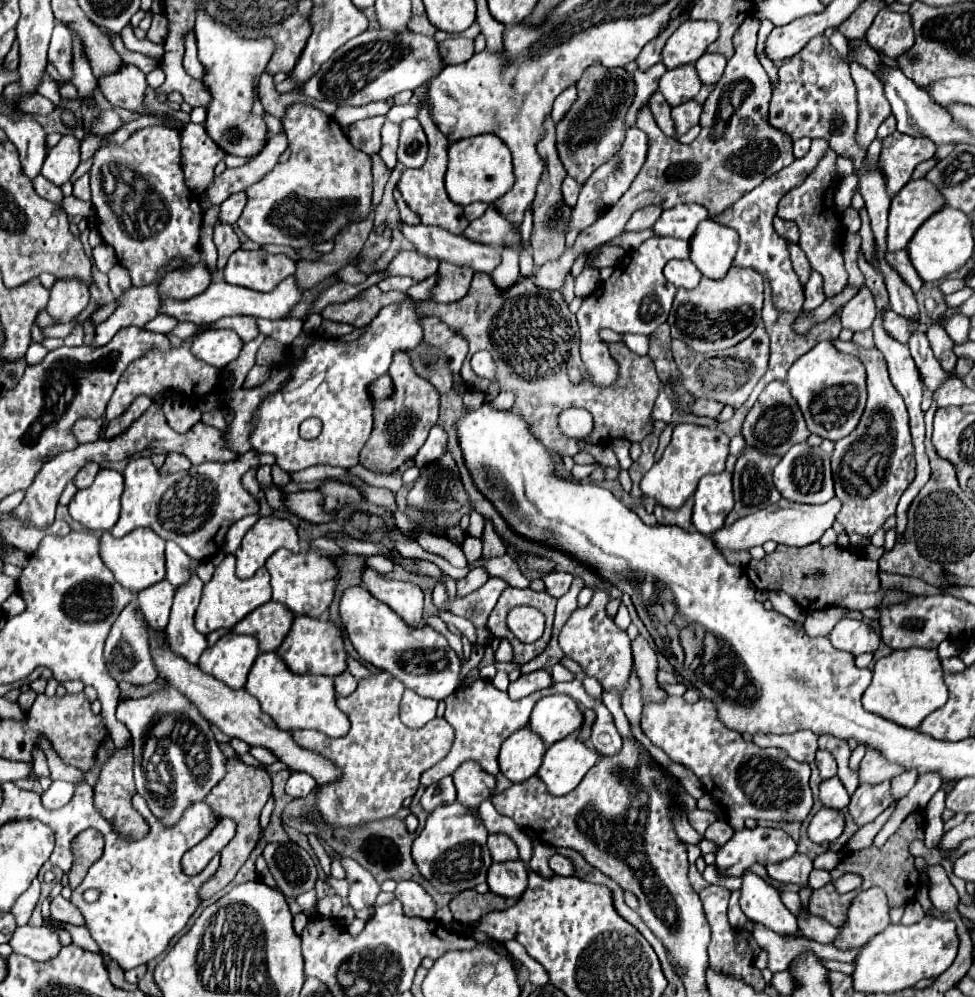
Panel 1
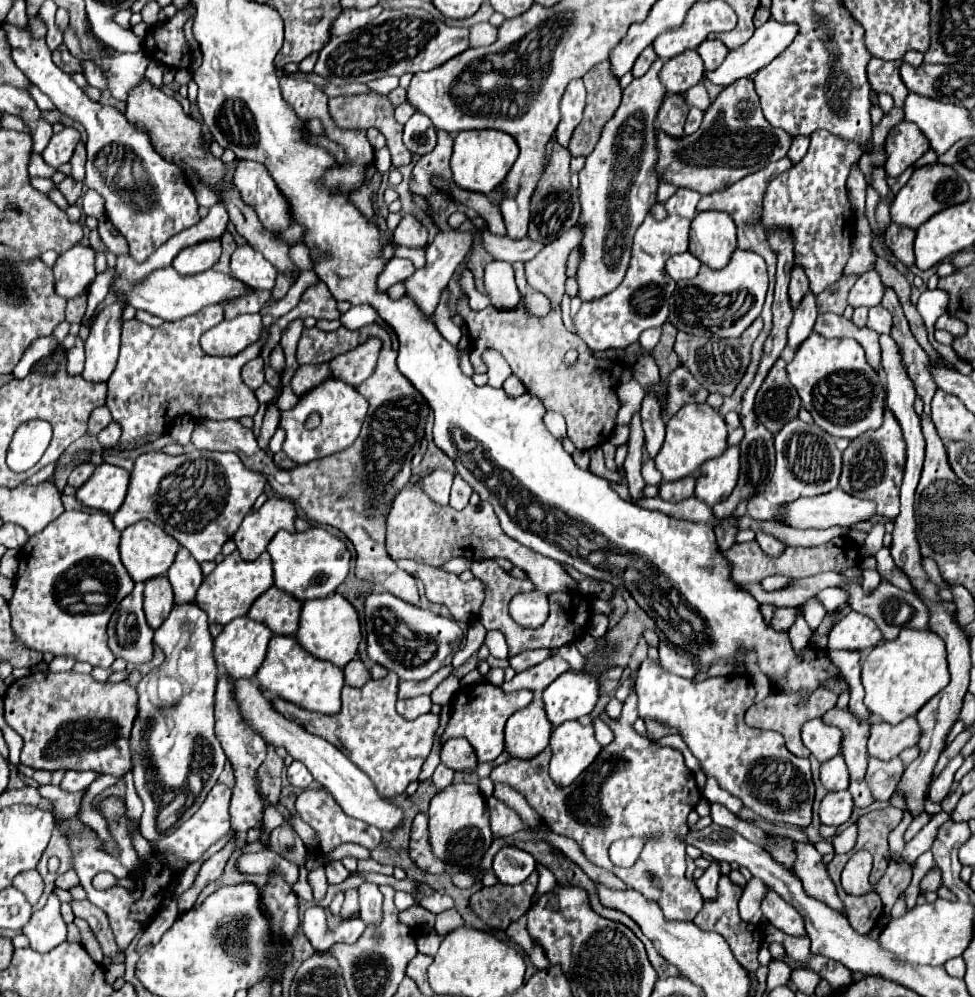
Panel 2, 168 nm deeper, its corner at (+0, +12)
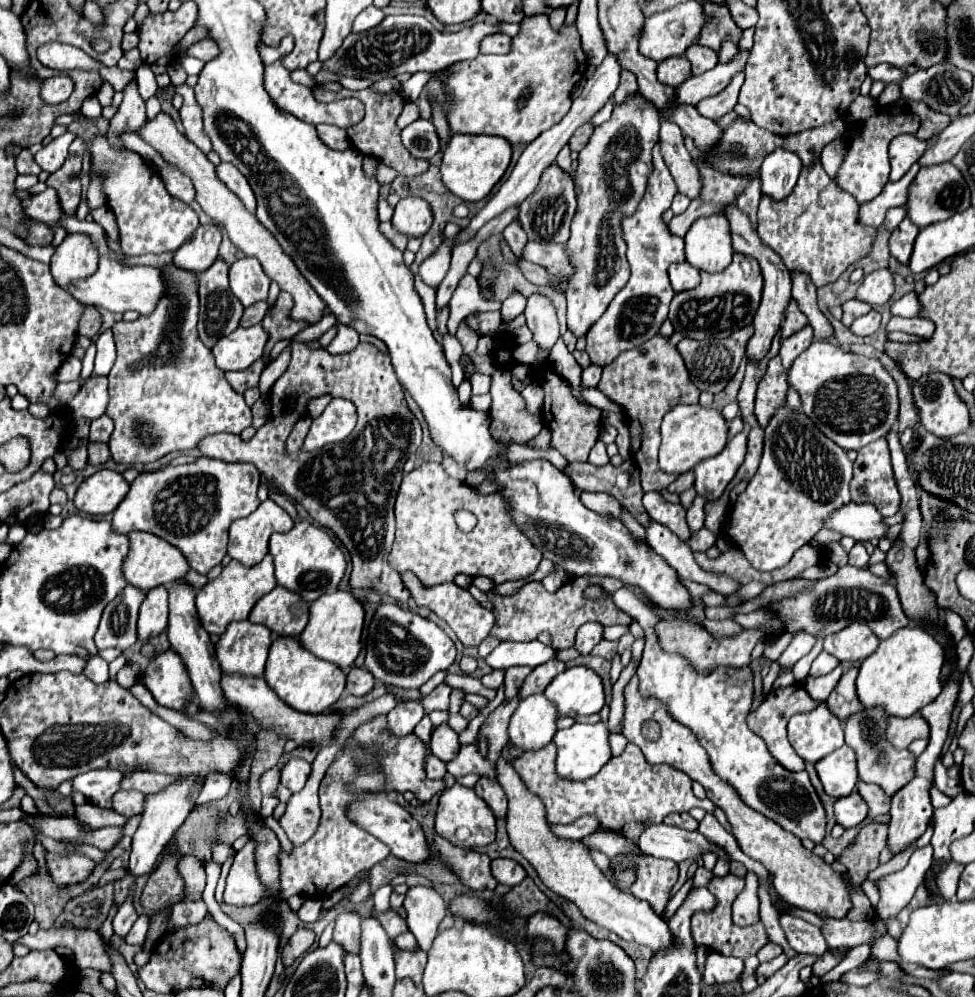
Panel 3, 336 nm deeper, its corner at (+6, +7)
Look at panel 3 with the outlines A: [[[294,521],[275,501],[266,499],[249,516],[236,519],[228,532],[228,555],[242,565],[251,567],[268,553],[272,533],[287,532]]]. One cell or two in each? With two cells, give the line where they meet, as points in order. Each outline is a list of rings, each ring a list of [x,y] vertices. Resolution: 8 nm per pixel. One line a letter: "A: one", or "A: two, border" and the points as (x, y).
A: one

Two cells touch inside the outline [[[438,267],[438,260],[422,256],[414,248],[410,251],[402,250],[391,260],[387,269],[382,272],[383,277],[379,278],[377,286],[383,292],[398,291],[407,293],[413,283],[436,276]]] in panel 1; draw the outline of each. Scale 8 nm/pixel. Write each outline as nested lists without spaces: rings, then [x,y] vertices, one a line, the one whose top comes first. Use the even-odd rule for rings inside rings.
[[[414,248],[410,251],[402,250],[391,260],[387,269],[382,272],[383,276],[401,276],[413,279],[414,283],[426,280],[438,274],[438,260],[422,256]]]
[[[383,276],[379,278],[377,286],[383,290],[383,292],[387,291],[398,291],[401,293],[407,293],[407,290],[411,288],[414,283],[413,279],[409,279],[408,277],[401,276]]]

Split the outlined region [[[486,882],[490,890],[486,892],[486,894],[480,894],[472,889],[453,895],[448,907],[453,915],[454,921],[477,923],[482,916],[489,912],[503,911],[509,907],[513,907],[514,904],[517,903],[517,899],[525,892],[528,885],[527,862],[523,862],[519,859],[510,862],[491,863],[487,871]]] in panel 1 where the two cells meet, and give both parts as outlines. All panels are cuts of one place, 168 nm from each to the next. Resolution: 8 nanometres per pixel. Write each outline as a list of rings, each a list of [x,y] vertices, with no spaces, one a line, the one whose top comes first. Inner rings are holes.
[[[519,859],[510,862],[491,863],[487,871],[486,882],[492,894],[519,899],[528,885],[527,862]]]
[[[472,889],[453,895],[448,907],[454,921],[477,923],[485,914],[492,911],[503,911],[513,907],[515,903],[517,903],[515,898],[498,896],[498,894],[492,894],[491,891],[480,894]]]

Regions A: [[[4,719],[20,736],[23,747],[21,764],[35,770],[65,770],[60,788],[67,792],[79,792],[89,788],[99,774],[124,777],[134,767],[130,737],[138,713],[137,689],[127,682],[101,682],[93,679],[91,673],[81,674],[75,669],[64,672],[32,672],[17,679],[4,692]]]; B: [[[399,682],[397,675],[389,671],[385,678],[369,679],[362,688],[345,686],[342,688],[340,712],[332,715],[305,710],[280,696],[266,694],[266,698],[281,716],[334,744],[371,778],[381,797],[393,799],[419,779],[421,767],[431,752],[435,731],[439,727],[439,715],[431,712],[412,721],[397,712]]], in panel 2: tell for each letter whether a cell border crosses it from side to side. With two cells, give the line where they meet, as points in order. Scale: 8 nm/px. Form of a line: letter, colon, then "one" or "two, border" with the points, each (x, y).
A: two, border (65, 771), (69, 769), (90, 769), (99, 773)
B: one

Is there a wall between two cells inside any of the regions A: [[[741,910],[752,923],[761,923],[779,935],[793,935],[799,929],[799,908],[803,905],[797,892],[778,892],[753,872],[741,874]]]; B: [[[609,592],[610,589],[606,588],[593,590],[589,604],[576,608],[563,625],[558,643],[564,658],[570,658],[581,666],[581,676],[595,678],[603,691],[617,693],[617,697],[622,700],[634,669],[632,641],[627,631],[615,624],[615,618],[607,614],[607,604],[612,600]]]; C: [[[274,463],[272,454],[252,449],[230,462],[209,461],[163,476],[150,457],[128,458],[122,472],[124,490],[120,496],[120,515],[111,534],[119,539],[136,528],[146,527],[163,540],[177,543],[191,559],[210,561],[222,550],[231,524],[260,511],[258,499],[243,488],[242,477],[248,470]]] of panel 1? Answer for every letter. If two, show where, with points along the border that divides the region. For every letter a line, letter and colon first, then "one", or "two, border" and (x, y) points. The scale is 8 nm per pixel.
A: two, border (781, 892), (779, 894), (781, 902), (798, 916)
B: one
C: one

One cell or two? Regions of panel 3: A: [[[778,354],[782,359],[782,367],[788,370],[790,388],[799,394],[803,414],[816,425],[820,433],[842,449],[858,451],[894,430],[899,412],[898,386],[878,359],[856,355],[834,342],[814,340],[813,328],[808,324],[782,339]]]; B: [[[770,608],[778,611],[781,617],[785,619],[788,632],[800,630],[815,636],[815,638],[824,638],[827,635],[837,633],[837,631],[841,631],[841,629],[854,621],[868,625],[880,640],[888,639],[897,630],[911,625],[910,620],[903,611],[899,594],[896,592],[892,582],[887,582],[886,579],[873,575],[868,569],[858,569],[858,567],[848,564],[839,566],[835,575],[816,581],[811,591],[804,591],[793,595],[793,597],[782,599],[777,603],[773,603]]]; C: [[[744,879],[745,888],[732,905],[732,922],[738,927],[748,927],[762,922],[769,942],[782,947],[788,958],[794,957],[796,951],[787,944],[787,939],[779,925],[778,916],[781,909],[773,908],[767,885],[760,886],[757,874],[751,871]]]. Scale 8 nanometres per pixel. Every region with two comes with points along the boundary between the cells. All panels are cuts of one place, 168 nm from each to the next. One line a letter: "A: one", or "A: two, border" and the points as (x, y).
A: two, border (813, 339), (800, 354), (788, 369)
B: one
C: two, border (759, 885), (757, 894), (759, 898), (759, 918), (761, 921)

